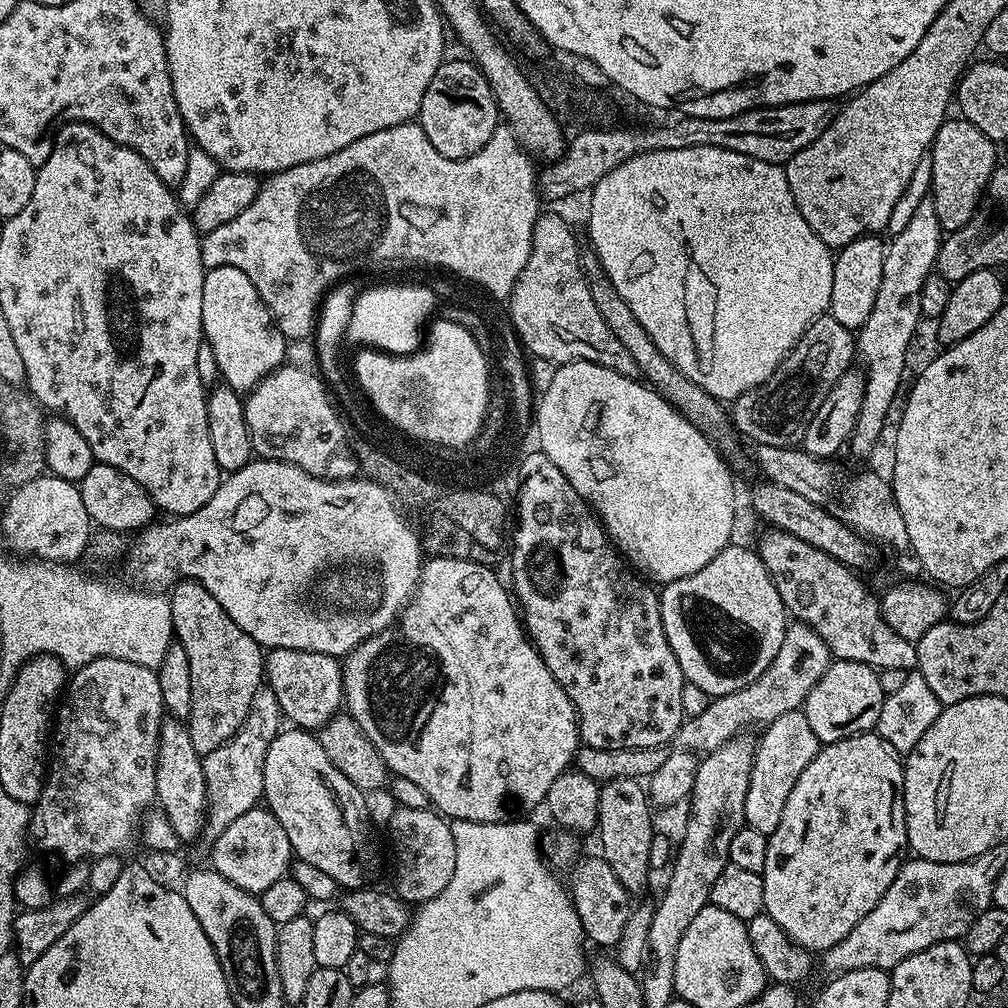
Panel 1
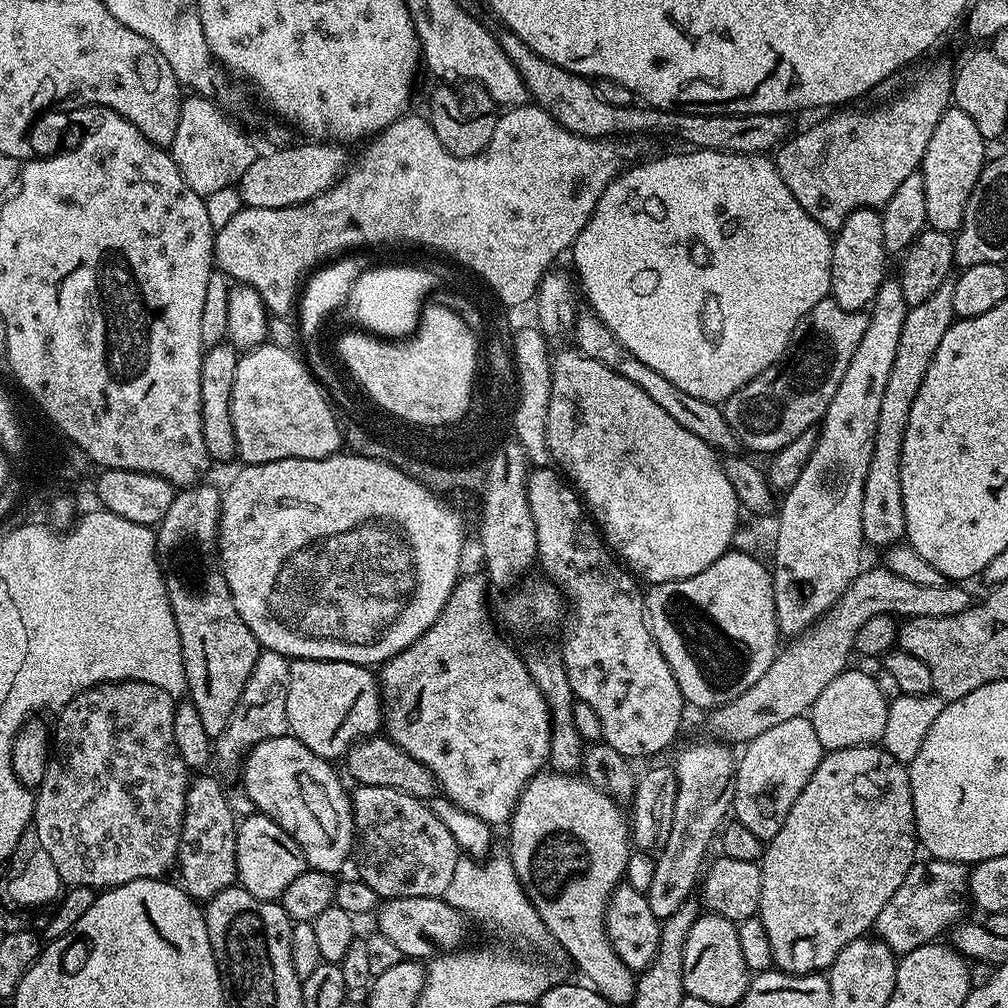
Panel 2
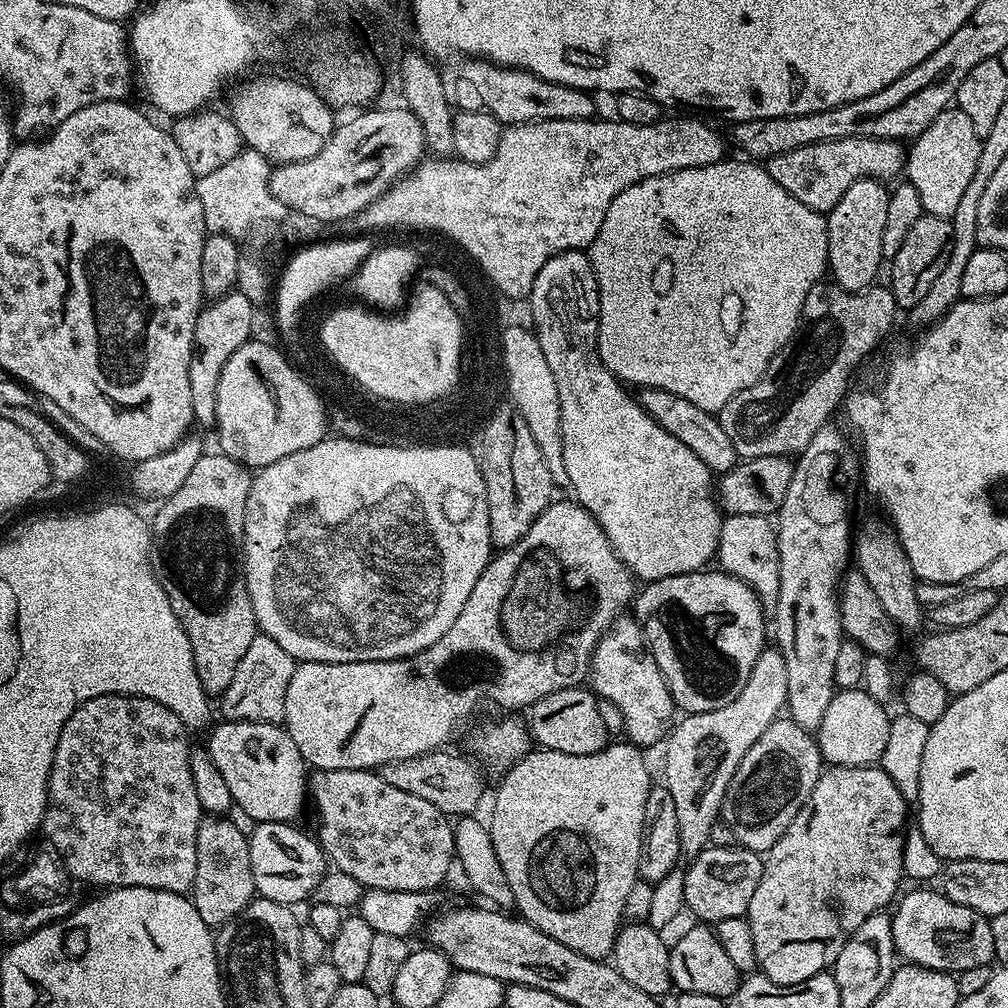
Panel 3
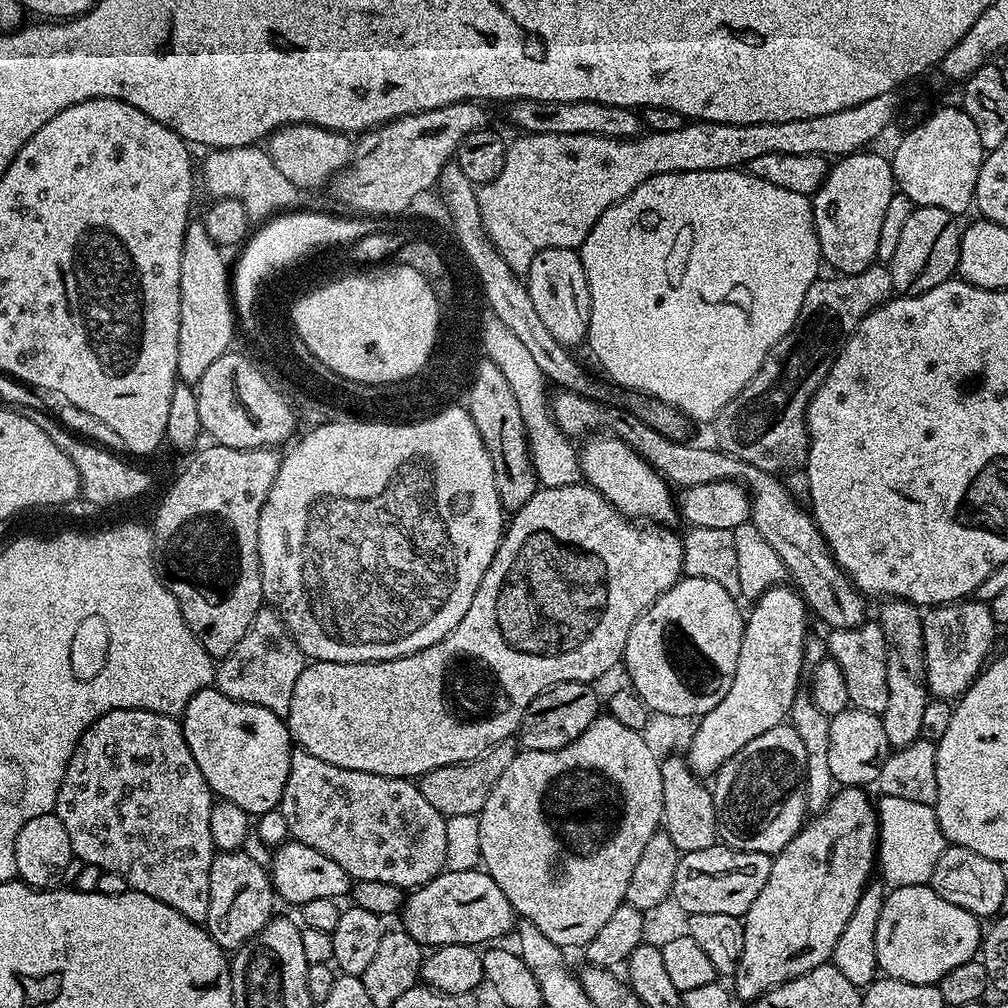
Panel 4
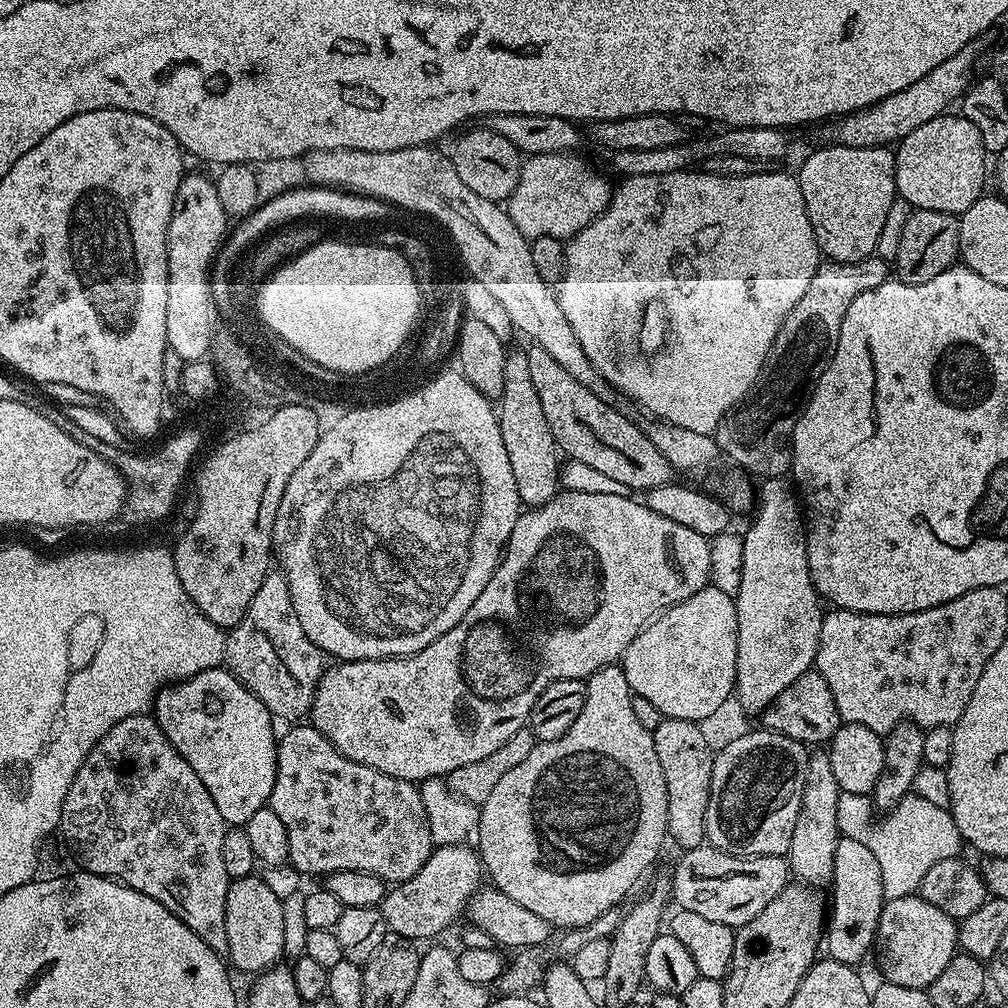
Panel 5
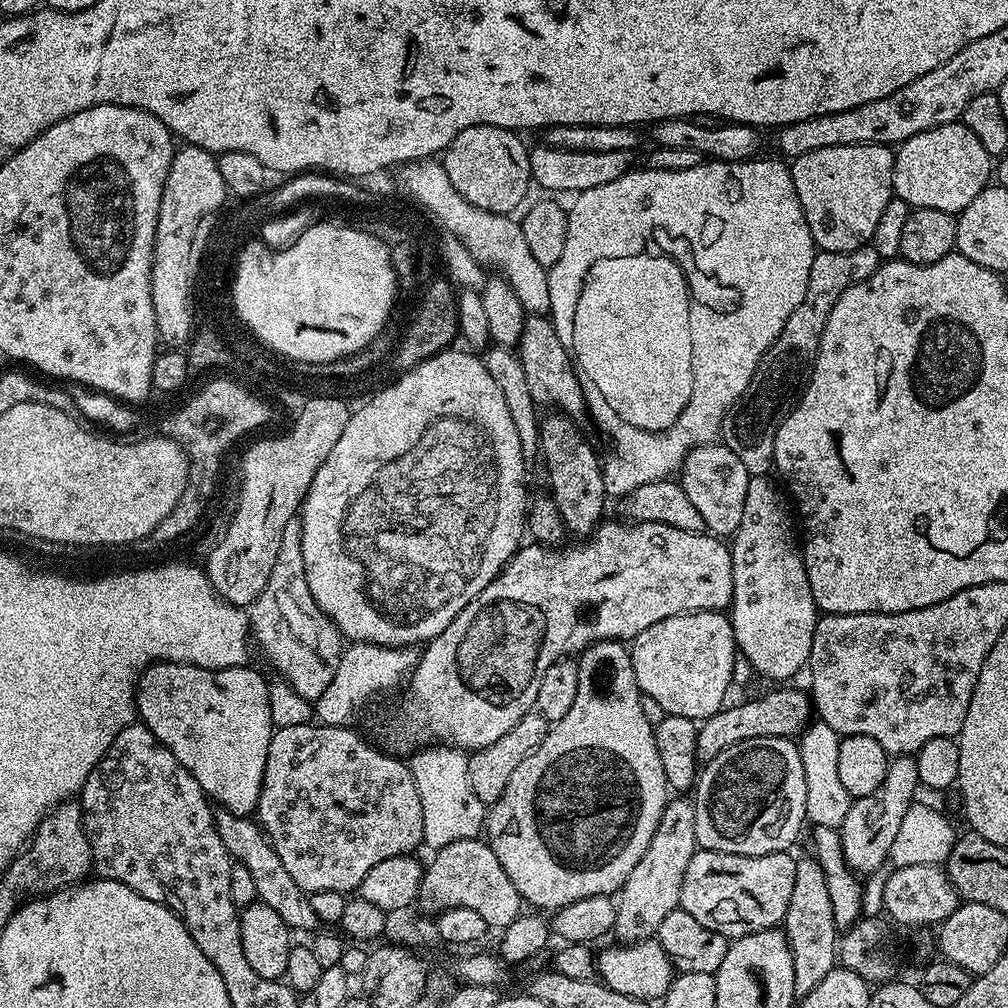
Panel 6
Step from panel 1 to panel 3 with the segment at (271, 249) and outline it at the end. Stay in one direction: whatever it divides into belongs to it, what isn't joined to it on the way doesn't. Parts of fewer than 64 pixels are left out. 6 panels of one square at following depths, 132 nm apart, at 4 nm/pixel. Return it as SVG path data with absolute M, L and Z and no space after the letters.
M680 115L684 116L676 116L673 120L662 118L650 126L634 126L630 122L622 122L615 118L609 118L609 120L593 118L591 120L531 120L525 124L514 124L505 127L500 133L498 150L494 154L494 158L490 158L490 162L471 164L459 158L425 158L421 160L424 168L420 168L420 171L416 172L415 176L405 180L404 184L400 184L394 192L391 192L390 196L385 196L380 204L375 204L375 208L368 209L368 212L362 218L362 222L369 224L370 227L376 230L380 230L380 228L402 230L410 224L443 229L449 235L456 236L456 239L460 240L460 243L464 244L464 247L467 247L472 252L472 255L479 257L482 270L490 276L491 280L495 281L496 285L500 285L500 288L512 293L512 296L520 296L520 293L532 291L534 278L538 278L538 270L542 270L542 266L546 266L546 262L550 262L550 258L554 258L563 252L584 250L592 245L598 230L602 230L602 218L606 218L606 210L610 210L610 202L614 202L614 198L622 190L634 186L639 180L644 180L648 176L657 176L658 174L677 172L678 170L697 168L698 166L710 166L714 162L725 159L725 133L723 136L718 129L711 128L708 124L703 124L700 121L703 119L697 118L695 115Z

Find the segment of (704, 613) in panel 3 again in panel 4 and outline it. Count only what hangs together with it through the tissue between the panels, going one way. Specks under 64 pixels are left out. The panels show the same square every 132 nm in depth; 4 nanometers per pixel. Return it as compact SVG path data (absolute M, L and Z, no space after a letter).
M684 576L677 584L670 586L670 590L666 590L666 594L662 594L655 600L648 609L640 615L634 622L634 626L630 630L630 638L626 638L626 650L624 651L624 659L622 668L628 671L627 683L633 692L637 692L640 701L647 706L652 712L661 712L662 714L672 714L674 716L687 716L689 718L699 718L705 716L710 710L714 710L714 706L718 706L718 702L722 702L722 698L726 698L726 690L730 690L730 686L734 682L734 674L738 670L738 654L742 650L742 634L744 633L745 613L740 613L737 597L731 596L714 581L708 581L706 578Z

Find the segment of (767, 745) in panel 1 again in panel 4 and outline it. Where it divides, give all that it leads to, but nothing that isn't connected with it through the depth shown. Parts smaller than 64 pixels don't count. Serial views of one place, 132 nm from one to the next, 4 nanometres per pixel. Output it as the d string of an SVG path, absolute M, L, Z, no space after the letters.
M791 723L774 726L774 730L766 730L766 734L746 742L717 770L716 785L710 788L719 839L740 852L780 852L805 823L805 778L806 749Z

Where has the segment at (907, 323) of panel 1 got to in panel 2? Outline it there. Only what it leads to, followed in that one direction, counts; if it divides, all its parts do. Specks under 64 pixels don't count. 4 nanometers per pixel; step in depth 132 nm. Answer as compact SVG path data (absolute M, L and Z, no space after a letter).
M885 279L884 285L872 299L866 334L862 336L858 350L854 350L854 358L850 358L850 366L846 366L846 374L842 382L838 382L838 391L834 398L830 398L830 406L826 406L824 419L818 425L820 437L814 446L814 454L810 454L806 470L798 474L798 482L783 493L784 501L781 504L779 501L777 532L772 544L776 545L772 548L770 571L776 621L785 637L800 635L826 615L862 571L860 551L866 548L862 534L862 486L866 482L866 470L870 470L870 454L874 450L874 430L878 430L882 393L886 390L886 381L894 366L894 353L898 351L898 338L902 334L902 322L906 322L909 307L899 279Z

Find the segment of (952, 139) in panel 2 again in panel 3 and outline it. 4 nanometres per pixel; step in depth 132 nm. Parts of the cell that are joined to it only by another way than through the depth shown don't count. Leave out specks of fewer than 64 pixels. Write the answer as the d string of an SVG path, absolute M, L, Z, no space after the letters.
M949 106L922 134L911 141L906 152L906 180L918 190L922 206L929 216L951 217L958 210L958 201L966 191L970 178L978 166L981 137L974 134L974 125L962 110Z

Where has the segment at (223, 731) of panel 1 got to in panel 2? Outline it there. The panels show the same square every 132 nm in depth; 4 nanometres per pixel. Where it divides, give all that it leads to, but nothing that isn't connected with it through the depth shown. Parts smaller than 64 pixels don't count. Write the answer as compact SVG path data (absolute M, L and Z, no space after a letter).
M197 482L175 493L166 516L155 529L156 560L164 575L170 610L174 614L178 638L182 642L182 662L186 666L188 679L187 695L202 718L206 734L215 738L222 734L222 730L226 730L234 714L234 706L238 706L238 698L242 698L242 690L246 690L246 678L250 678L250 670L254 670L254 662L260 657L262 649L254 634L250 634L250 626L246 626L238 610L234 610L230 586L226 586L224 572L214 555L218 544L222 492L219 487L216 489L214 485L204 483Z

